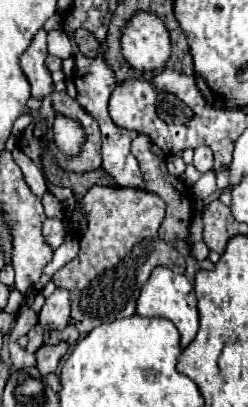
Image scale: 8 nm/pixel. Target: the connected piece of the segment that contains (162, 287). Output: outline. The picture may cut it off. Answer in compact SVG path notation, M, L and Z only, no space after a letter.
M155 268L147 280L147 284L141 288L139 300L137 300L137 314L141 316L159 316L159 318L167 318L171 320L179 334L181 334L181 346L185 348L197 334L199 328L199 316L197 316L197 300L195 300L195 292L193 292L193 284L183 276L183 274L175 274L169 268Z

